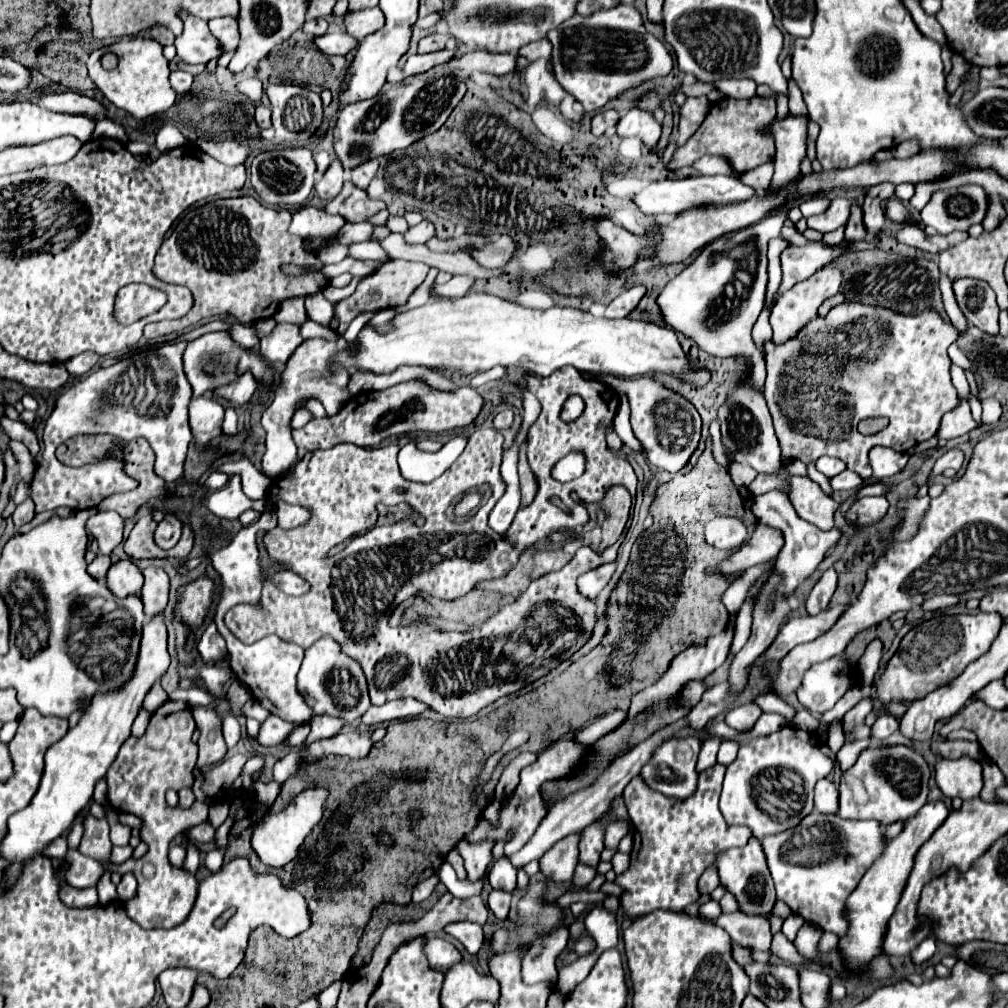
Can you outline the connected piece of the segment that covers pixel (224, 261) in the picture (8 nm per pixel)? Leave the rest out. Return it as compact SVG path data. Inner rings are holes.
M235 196L235 198L225 198L225 200L213 200L203 206L187 210L183 214L183 218L179 220L175 232L163 242L161 252L155 258L153 274L163 282L187 286L195 296L195 304L179 320L163 320L163 322L147 324L143 328L145 338L157 338L157 336L171 334L171 332L185 332L185 330L193 328L195 324L201 324L203 320L209 320L209 318L221 316L221 314L231 314L241 324L253 324L255 320L271 318L285 298L309 296L313 292L319 292L327 282L323 274L309 272L303 278L293 278L293 276L285 276L279 270L279 266L287 264L287 262L323 266L315 254L311 254L303 248L303 240L299 236L291 236L287 232L289 222L291 222L289 210L267 208L261 202L257 202L253 196Z

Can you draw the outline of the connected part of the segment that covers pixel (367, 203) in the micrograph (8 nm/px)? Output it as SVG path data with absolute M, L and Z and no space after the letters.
M347 182L343 192L325 206L327 214L339 214L347 222L367 222L379 210L385 210L385 202L371 200L367 192L363 188L355 188L353 182Z

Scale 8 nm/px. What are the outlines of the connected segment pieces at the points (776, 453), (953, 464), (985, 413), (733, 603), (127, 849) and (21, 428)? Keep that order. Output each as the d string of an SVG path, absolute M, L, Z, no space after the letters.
M745 378L743 386L735 386L729 390L725 404L719 408L719 420L721 420L723 444L733 454L735 462L747 462L761 474L777 474L783 468L781 444L777 444L777 436L773 432L769 408L765 404L763 394L751 388L749 378Z
M947 450L943 456L939 456L939 460L937 460L937 464L933 466L933 472L931 472L929 478L939 476L939 474L943 474L943 472L949 470L949 468L959 470L961 464L963 464L963 452L961 452L961 450Z
M987 398L981 401L983 424L992 424L998 422L1002 415L1002 406L995 398Z
M759 564L759 566L747 568L741 576L737 576L737 578L729 584L729 588L727 588L725 596L723 596L723 604L725 604L725 608L727 608L731 614L735 614L735 612L743 606L743 602L745 602L745 598L747 598L747 594L749 594L749 588L751 588L763 574L765 574L765 564Z
M115 846L113 854L111 854L111 862L113 864L123 864L131 856L133 856L133 848L131 846Z
M1 416L1 428L7 432L9 438L15 438L15 440L23 442L33 456L39 454L39 440L37 440L33 428L29 428L25 422L11 420L11 418L7 418L7 416Z

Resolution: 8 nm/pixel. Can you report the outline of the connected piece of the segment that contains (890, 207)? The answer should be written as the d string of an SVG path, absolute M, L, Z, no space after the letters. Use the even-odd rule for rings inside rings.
M895 196L887 202L887 216L889 216L891 222L893 222L895 226L899 226L899 228L901 228L901 224L905 224L905 220L911 220L911 218L913 218L913 214L911 214L911 210L905 206L905 202L903 202L903 200L897 200Z

